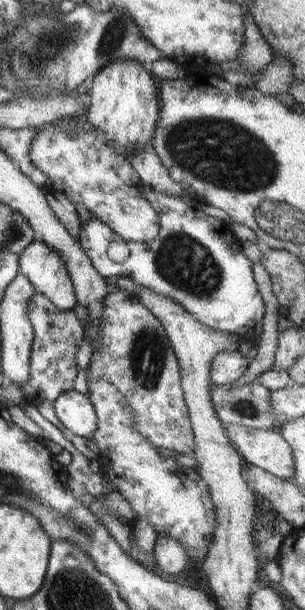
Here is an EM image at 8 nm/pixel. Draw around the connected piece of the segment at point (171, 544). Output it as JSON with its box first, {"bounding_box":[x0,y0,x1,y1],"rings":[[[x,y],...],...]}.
{"bounding_box":[153,536,189,577],"rings":[[[157,536],[156,545],[153,549],[155,567],[154,570],[161,577],[171,577],[179,574],[189,563],[186,547],[175,538],[169,536]]]}

